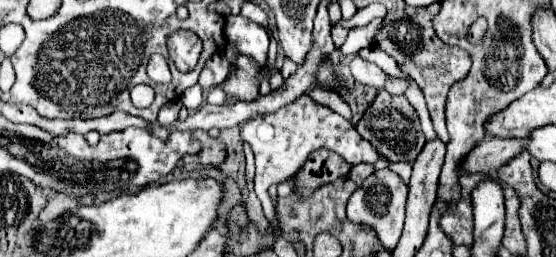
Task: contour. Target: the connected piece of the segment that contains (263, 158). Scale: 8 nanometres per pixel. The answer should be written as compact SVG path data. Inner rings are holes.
M307 94L299 96L295 102L279 108L277 112L247 120L241 128L241 140L247 142L255 154L254 191L267 220L277 220L271 198L265 197L269 186L277 182L291 182L297 176L297 172L303 168L313 150L325 148L337 152L351 166L363 162L375 164L381 158L379 152L359 136L359 132L351 126L351 122L347 122L343 116L335 114L333 110L313 102Z

